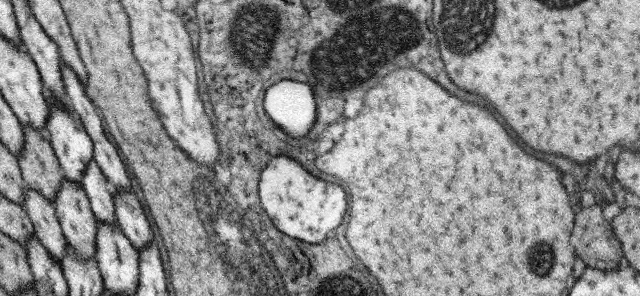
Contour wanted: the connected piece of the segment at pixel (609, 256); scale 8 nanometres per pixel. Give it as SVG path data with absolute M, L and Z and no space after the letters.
M598 203L582 207L576 215L576 229L572 231L572 245L585 265L596 269L615 269L623 256L620 240L611 224L604 220Z

